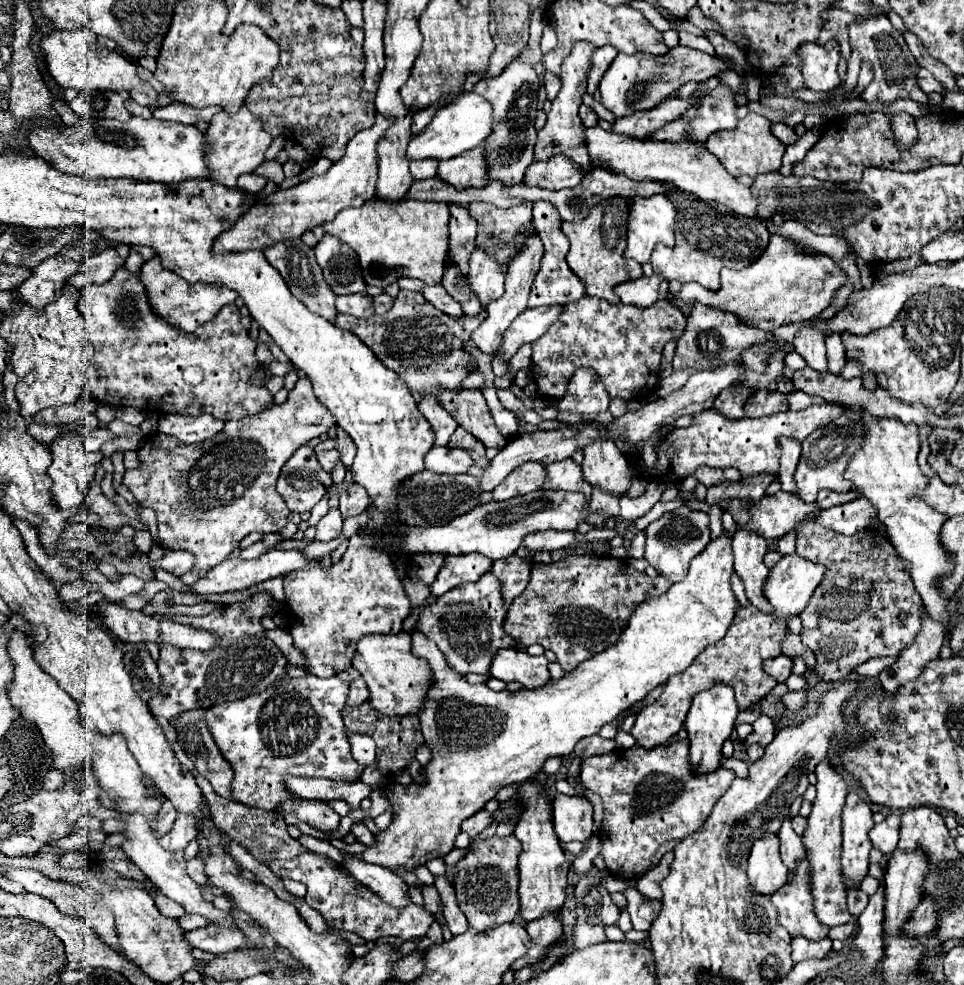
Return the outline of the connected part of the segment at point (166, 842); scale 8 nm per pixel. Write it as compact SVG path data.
M178 816L174 828L164 838L160 838L160 846L170 852L182 852L194 838L196 838L196 818Z

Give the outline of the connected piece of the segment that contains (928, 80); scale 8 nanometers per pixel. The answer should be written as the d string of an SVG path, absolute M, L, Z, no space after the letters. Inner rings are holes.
M920 68L920 72L918 72L918 86L920 86L926 94L930 94L930 92L946 94L946 90L942 88L942 84L940 84L928 70L924 70L924 68Z

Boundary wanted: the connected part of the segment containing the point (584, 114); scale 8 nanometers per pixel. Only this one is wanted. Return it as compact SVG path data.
M582 104L582 106L580 106L580 118L582 118L582 124L584 124L586 128L596 126L596 122L598 122L596 112L594 112L590 106L586 106L586 104Z

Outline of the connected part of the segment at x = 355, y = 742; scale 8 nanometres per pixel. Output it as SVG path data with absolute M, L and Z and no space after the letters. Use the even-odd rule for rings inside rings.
M345 729L352 757L363 766L372 765L376 760L376 744L370 736Z

